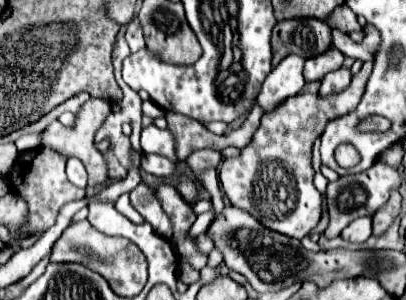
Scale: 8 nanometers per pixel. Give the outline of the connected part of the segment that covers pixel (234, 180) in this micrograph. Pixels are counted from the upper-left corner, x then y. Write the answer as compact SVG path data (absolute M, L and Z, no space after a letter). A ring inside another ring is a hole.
M365 62L363 68L353 76L349 88L343 92L329 96L297 94L287 98L275 110L265 112L261 126L247 148L243 148L235 158L225 158L221 164L219 180L229 202L245 212L251 208L251 214L273 232L283 232L285 236L297 240L307 236L321 218L321 194L313 186L315 172L311 168L311 146L323 134L329 120L335 120L357 108L361 96L365 94L371 68L373 62ZM251 176L253 184L249 188Z

